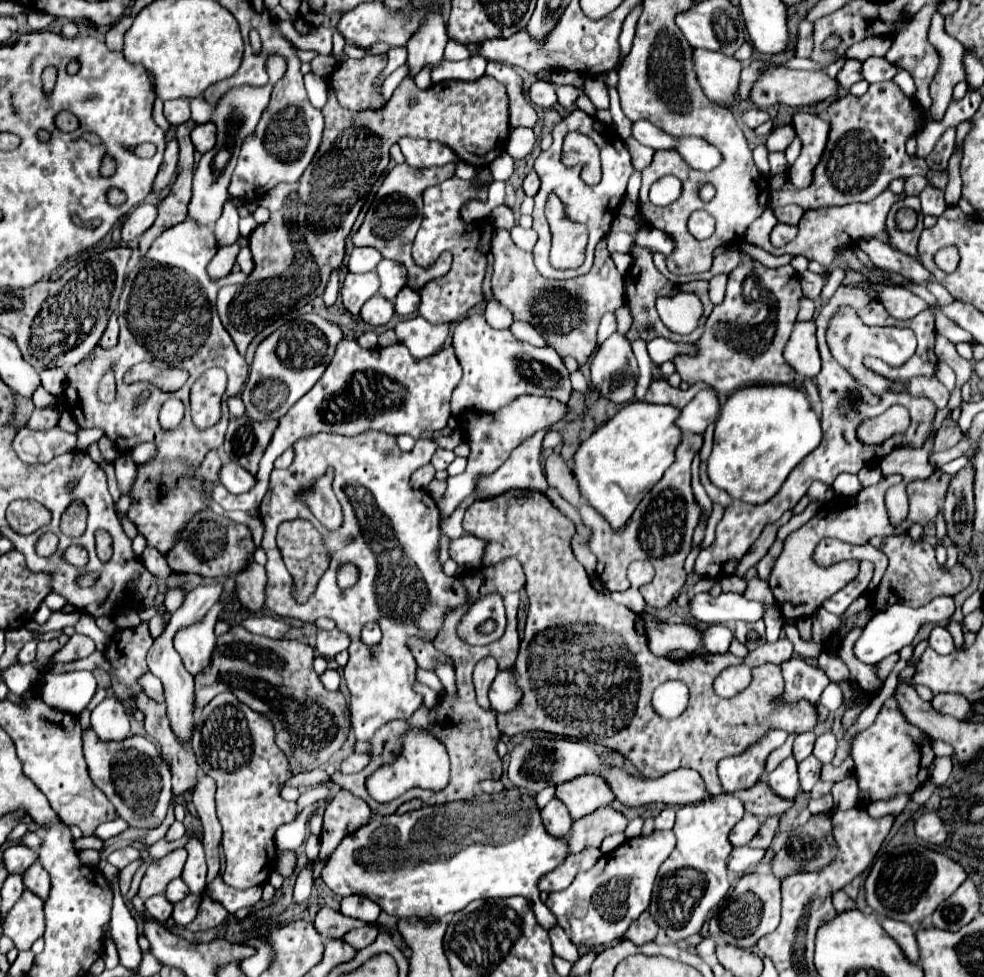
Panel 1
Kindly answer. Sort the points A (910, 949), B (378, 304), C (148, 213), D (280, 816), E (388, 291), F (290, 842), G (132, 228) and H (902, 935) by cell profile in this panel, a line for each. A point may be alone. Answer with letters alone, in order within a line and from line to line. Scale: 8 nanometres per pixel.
A H
B
C G
D
E
F

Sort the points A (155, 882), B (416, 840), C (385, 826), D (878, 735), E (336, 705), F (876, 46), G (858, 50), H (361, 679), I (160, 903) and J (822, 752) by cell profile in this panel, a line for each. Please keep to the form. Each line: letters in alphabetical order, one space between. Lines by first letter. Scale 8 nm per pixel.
A
B C
D
E
F G
H
I
J

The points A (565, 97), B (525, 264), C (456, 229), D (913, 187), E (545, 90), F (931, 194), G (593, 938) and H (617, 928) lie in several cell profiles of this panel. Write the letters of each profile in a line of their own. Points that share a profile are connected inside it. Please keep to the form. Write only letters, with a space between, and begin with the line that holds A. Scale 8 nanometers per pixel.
A
B
C
D
E
F
G H

